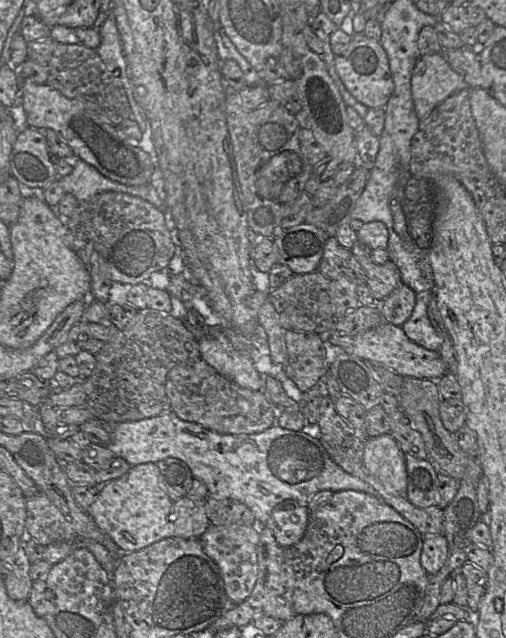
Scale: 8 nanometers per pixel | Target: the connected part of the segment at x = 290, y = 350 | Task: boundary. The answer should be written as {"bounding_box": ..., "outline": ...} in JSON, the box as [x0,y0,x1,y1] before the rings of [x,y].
{"bounding_box":[285,331,330,392],"outline":[[[286,331],[285,342],[289,359],[286,375],[306,392],[329,373],[330,344],[325,336],[303,331]]]}

